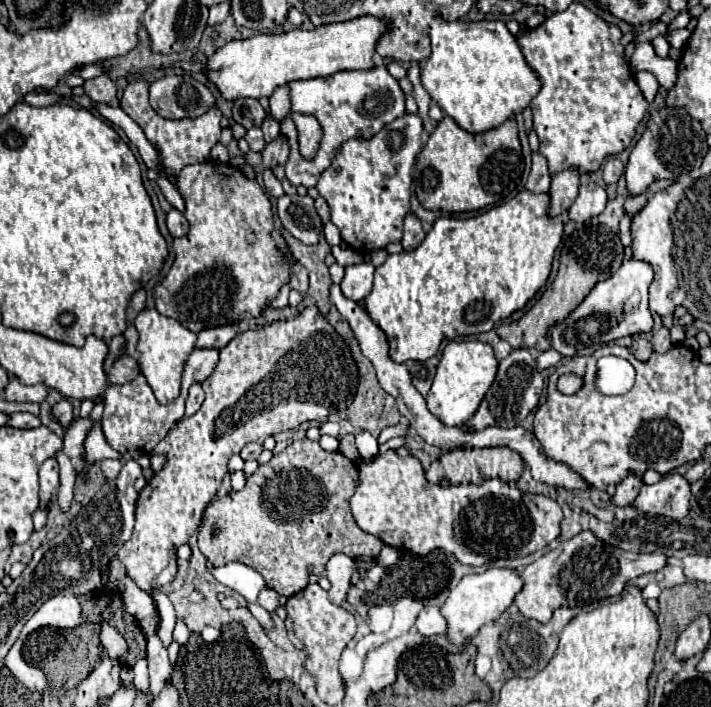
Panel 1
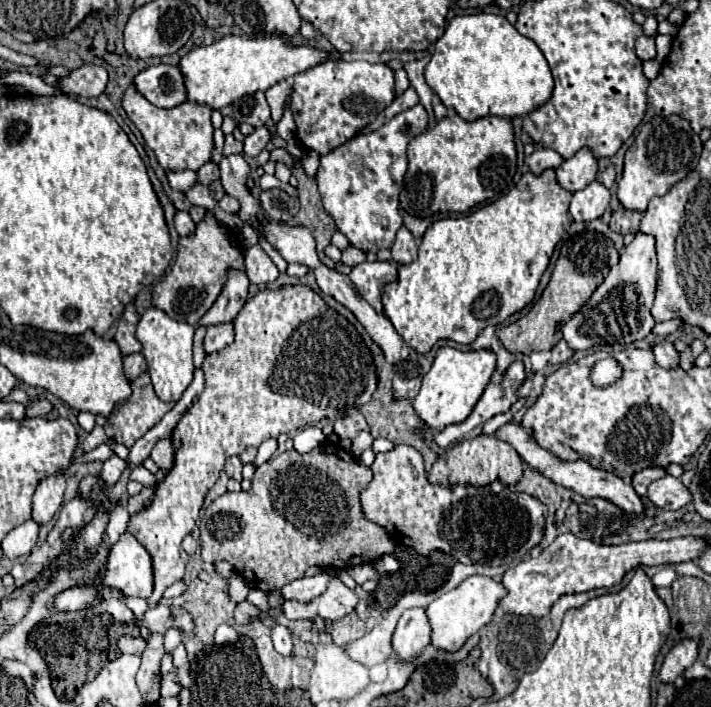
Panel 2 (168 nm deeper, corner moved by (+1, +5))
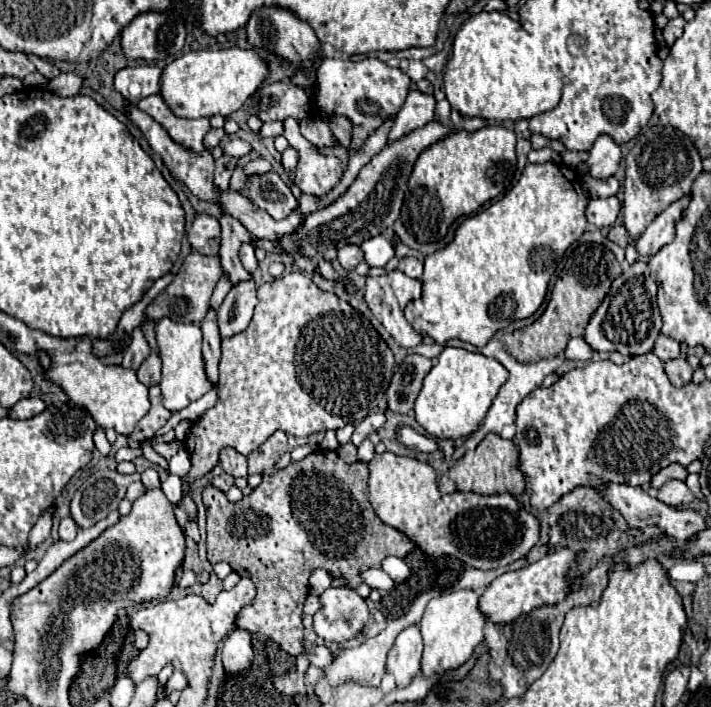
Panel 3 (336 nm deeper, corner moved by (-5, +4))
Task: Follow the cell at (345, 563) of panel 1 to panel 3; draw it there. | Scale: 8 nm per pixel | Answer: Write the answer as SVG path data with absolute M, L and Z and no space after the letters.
M333 589L321 593L321 609L313 615L315 633L325 641L343 643L361 633L369 619L369 609L355 589Z

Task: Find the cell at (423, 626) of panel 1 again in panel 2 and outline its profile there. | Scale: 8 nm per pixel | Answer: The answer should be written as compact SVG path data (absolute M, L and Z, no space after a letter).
M425 608L407 610L393 632L393 654L399 662L411 662L431 640L429 620L425 616Z

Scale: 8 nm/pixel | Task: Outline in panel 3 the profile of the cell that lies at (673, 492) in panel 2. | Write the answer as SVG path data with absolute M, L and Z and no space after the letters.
M667 481L659 489L657 499L663 501L665 505L669 505L669 507L683 509L683 507L687 507L693 501L693 493L689 491L689 487L683 481Z

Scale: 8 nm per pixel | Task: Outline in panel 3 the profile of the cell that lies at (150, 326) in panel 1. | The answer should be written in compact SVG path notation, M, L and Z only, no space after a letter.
M163 317L155 325L155 337L159 345L159 357L163 361L163 371L161 371L161 381L159 381L159 387L163 393L163 405L171 413L175 413L175 411L185 409L189 403L197 401L211 389L205 377L203 355L201 355L203 333L201 333L201 327L195 323L175 323Z

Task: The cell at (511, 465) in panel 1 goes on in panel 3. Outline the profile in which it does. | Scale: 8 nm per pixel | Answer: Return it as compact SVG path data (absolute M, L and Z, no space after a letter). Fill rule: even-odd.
M487 435L473 451L467 451L451 469L449 473L441 477L439 489L443 493L451 491L473 491L481 495L495 495L495 493L511 493L511 495L521 495L525 491L525 475L519 469L519 449L515 447L513 441L505 441L499 435ZM449 477L451 479L449 479ZM493 477L493 485L491 485Z

